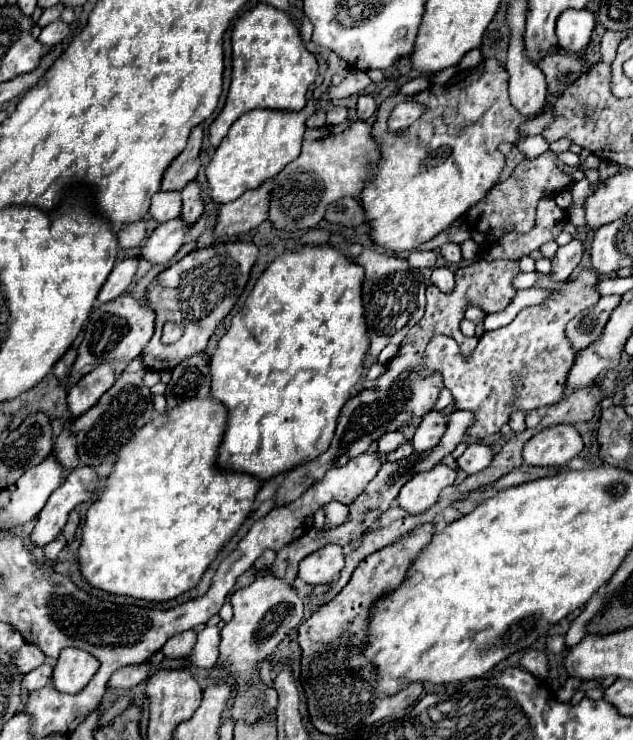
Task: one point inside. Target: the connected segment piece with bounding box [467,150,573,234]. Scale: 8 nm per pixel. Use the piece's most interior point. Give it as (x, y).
(510, 205)

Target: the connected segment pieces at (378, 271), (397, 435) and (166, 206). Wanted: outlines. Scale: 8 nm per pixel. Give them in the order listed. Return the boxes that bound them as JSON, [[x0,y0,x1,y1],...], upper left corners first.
[[357,248,425,358],[377,430,405,454],[149,192,181,222]]

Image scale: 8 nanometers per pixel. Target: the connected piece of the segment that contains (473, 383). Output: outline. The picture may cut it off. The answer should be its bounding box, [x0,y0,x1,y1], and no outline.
[421,272,599,438]

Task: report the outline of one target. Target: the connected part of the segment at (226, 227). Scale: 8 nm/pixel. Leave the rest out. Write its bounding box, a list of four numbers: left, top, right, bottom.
[217,180,273,236]

